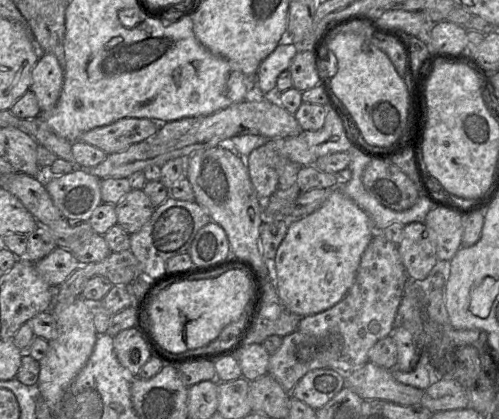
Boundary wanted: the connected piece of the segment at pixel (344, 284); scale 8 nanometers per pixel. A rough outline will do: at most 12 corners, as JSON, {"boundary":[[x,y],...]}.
{"boundary":[[339,187],[290,222],[277,292],[305,317],[352,287],[375,228]]}

